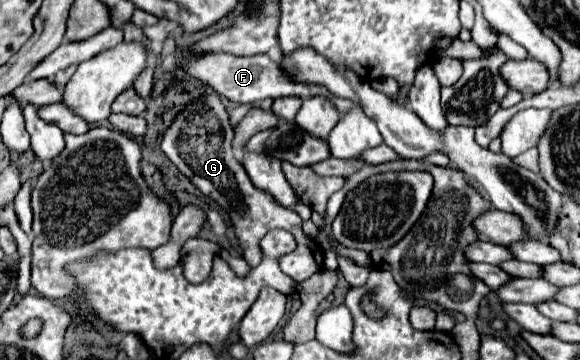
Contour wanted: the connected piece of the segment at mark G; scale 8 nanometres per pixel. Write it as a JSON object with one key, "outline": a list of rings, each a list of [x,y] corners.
{"outline":[[[208,92],[204,100],[194,102],[186,110],[182,110],[174,120],[174,124],[164,132],[162,152],[206,198],[212,198],[226,214],[230,214],[230,222],[234,226],[238,246],[242,250],[244,260],[250,266],[256,266],[260,262],[260,240],[270,230],[282,228],[292,232],[292,236],[298,242],[298,248],[290,256],[284,256],[284,274],[288,274],[294,282],[304,282],[310,276],[314,276],[318,270],[322,270],[322,260],[324,260],[322,246],[302,232],[302,220],[294,210],[274,204],[274,200],[270,200],[266,192],[258,192],[258,188],[250,184],[246,170],[242,168],[242,164],[238,164],[232,152],[232,144],[230,144],[234,136],[232,132],[234,130],[228,122],[228,114],[224,110],[222,98],[214,92]]]}

